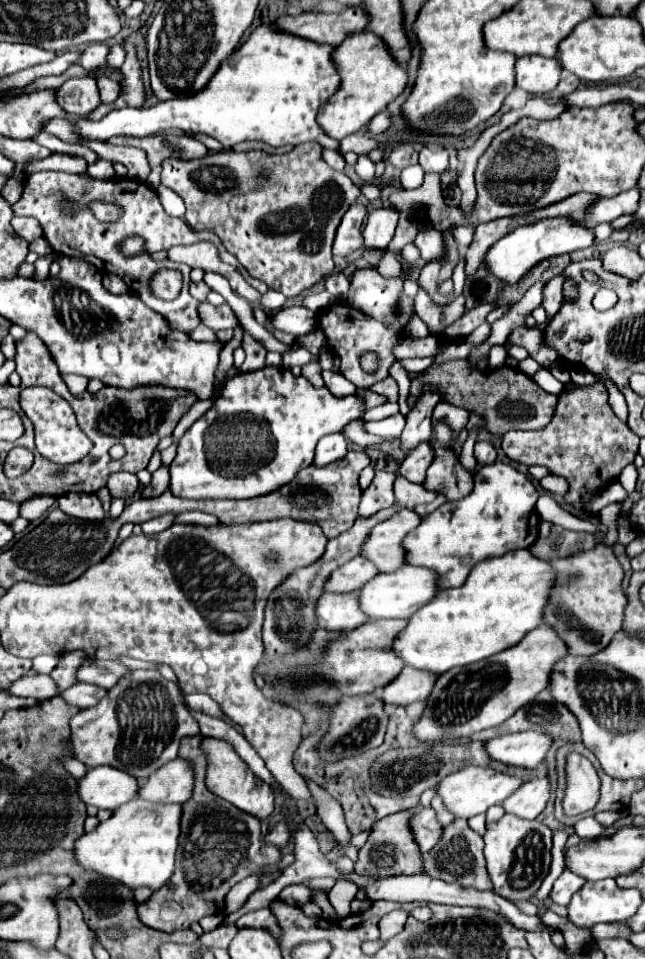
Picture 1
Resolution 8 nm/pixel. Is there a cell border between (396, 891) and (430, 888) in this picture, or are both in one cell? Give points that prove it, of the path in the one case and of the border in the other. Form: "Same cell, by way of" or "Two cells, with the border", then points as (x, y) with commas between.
Same cell, by way of (413, 890)

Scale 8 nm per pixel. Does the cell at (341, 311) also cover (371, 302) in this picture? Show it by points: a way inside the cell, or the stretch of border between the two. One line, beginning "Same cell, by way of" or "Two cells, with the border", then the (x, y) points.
Two cells, with the border (346, 299), (352, 307), (359, 309), (362, 313), (372, 316), (377, 320), (383, 320), (384, 323), (398, 326), (398, 301), (403, 294)

